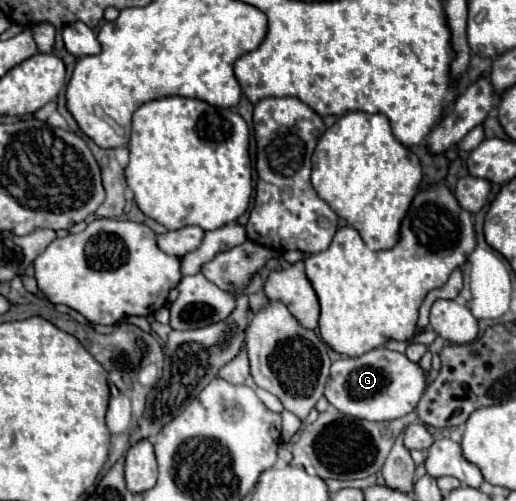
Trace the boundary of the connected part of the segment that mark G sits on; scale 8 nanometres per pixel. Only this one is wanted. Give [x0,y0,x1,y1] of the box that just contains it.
[326,347,428,421]

